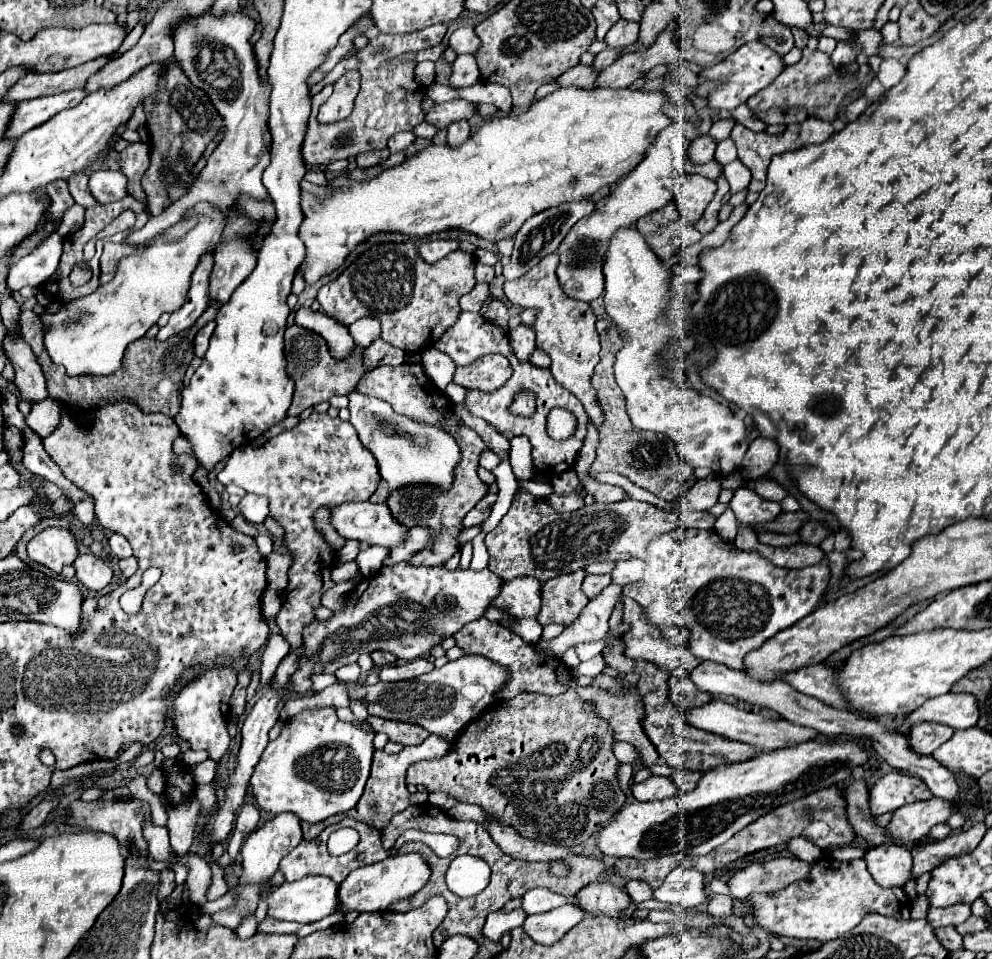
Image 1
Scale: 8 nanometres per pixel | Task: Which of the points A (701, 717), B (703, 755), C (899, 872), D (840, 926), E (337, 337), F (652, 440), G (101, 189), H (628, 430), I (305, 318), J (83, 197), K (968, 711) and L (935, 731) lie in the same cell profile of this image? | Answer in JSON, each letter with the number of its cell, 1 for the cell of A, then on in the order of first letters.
{"A":1,"B":2,"C":3,"D":4,"E":5,"F":6,"G":7,"H":6,"I":5,"J":8,"K":9,"L":10}

